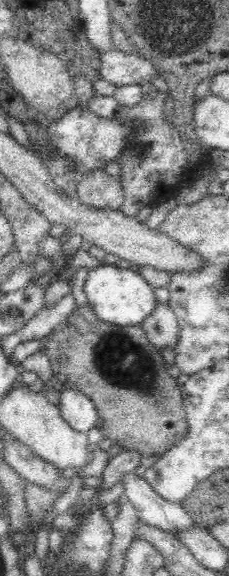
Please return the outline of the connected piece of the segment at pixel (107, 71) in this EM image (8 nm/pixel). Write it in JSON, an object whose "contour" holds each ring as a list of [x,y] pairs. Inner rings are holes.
{"contour":[[[117,48],[101,55],[101,79],[116,88],[147,82],[158,77],[152,62],[142,58],[136,51],[123,53]]]}

